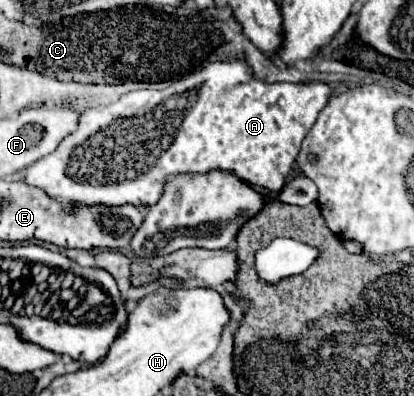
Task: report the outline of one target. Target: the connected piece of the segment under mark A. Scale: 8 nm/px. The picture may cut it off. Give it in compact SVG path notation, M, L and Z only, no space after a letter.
M237 59L235 61L227 61L227 63L205 63L199 71L195 71L191 75L185 75L179 81L173 81L163 91L133 91L133 93L127 93L127 95L119 97L111 105L95 107L95 109L89 109L89 111L81 113L77 129L73 133L69 133L53 153L49 153L47 157L43 157L43 159L35 161L33 165L29 165L23 181L27 185L31 185L31 187L43 189L51 199L61 203L65 209L93 207L93 205L107 205L107 207L119 207L119 205L141 207L141 205L147 205L149 207L149 205L155 205L161 199L163 189L165 189L165 181L167 181L167 177L171 173L173 175L179 175L179 173L209 173L209 171L215 171L215 169L231 171L239 179L243 179L245 183L261 185L261 187L267 187L269 191L281 191L281 187L285 183L285 177L289 175L291 167L297 161L297 155L299 155L299 149L301 149L301 141L305 139L305 135L313 127L319 111L329 103L329 99L333 95L335 95L335 89L331 85L327 85L327 83L275 83L275 85L263 83L263 81L253 77L253 73L249 71L249 67L243 61L237 61Z

